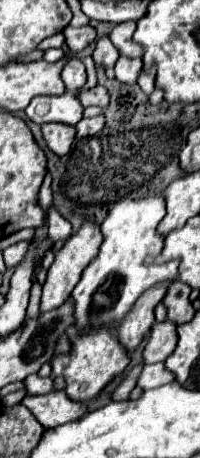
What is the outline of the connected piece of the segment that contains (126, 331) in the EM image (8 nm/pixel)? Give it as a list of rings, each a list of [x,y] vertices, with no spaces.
[[[160,282],[152,288],[148,288],[130,308],[130,312],[124,316],[124,320],[118,324],[118,340],[128,348],[134,350],[144,334],[150,330],[150,326],[154,324],[154,308],[158,302],[162,302],[162,298],[166,296],[168,290],[168,282]]]

